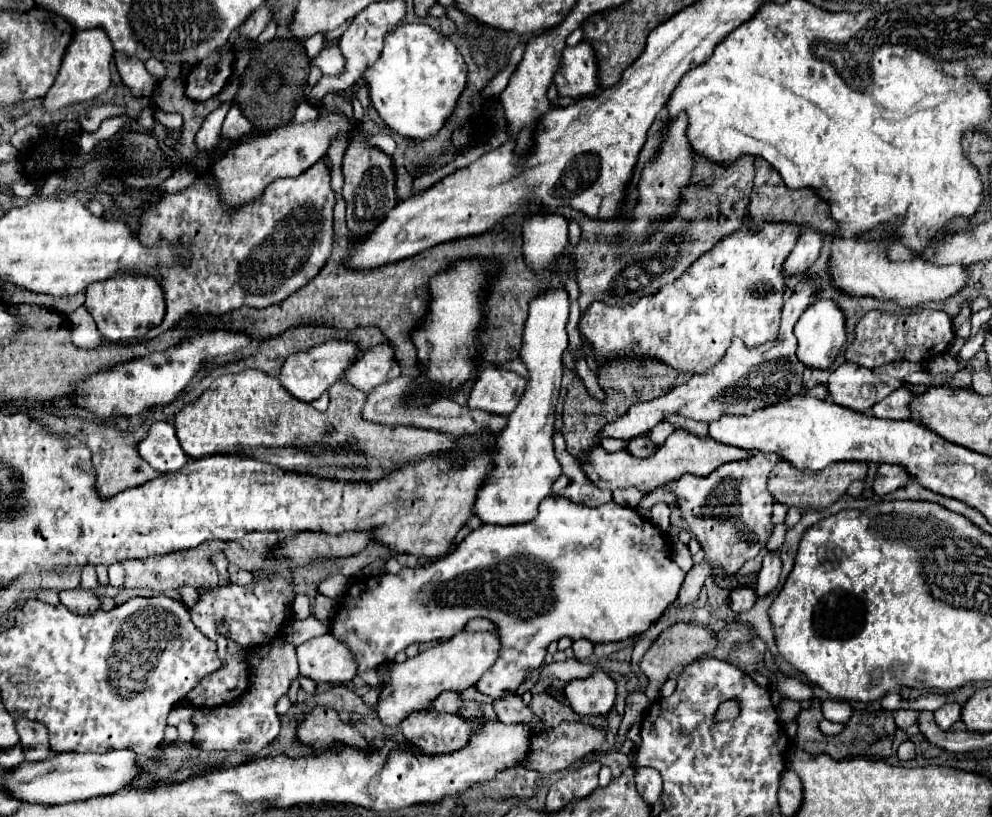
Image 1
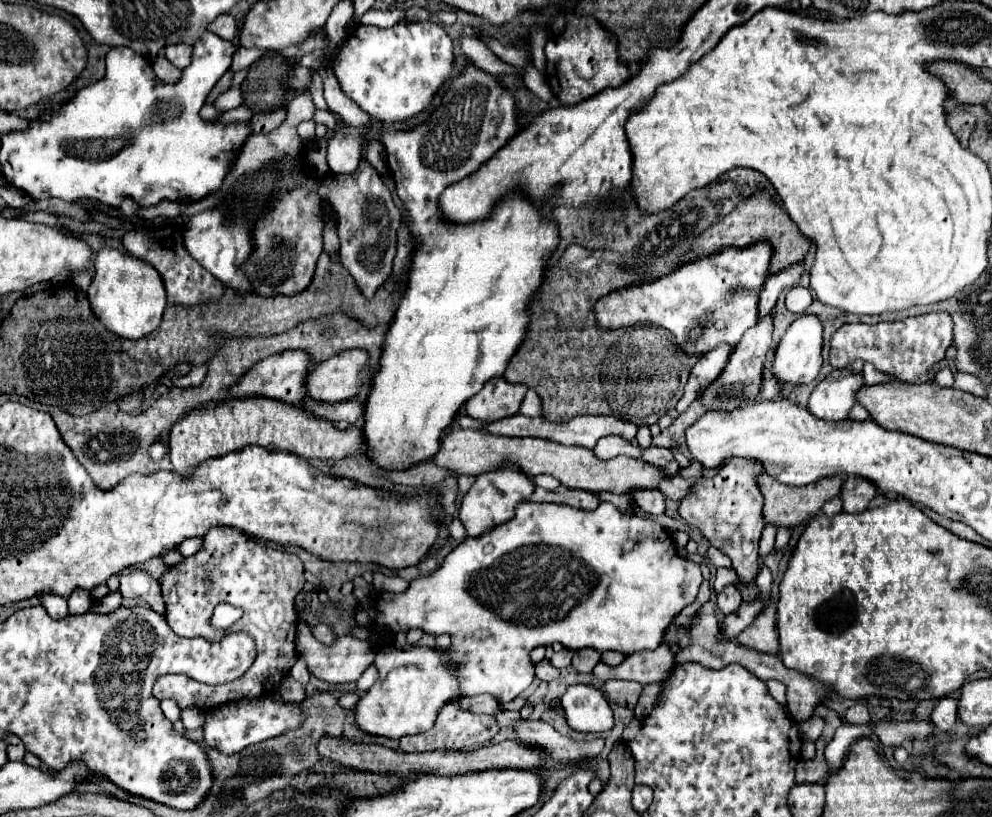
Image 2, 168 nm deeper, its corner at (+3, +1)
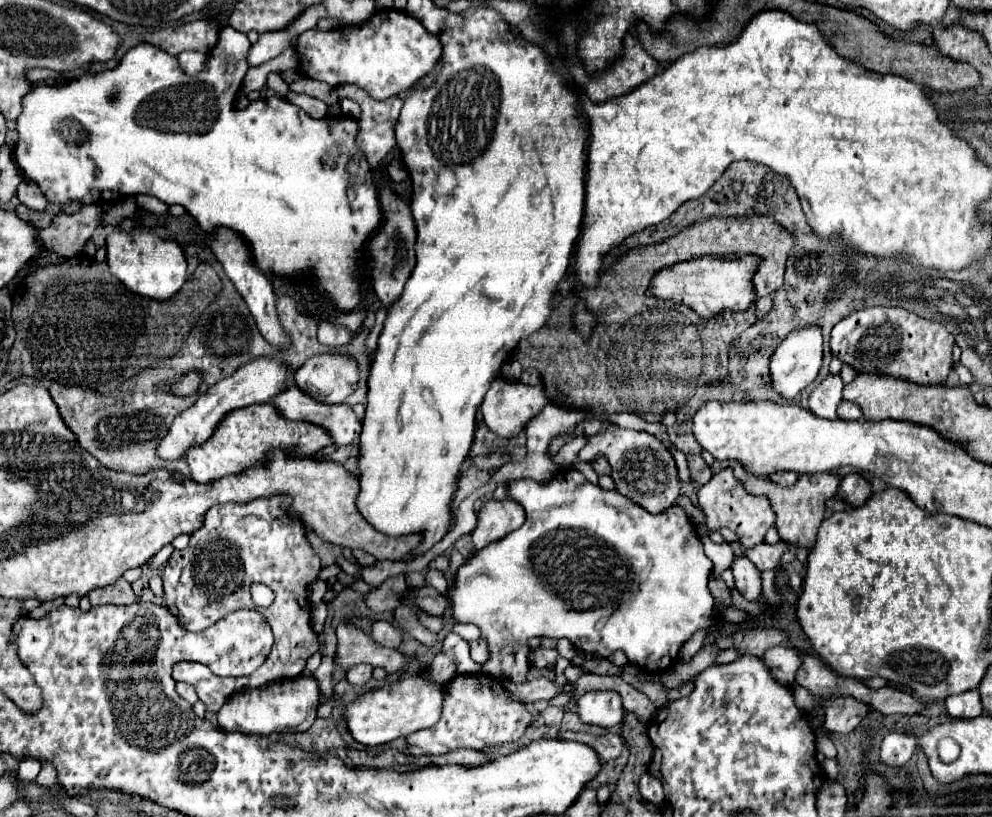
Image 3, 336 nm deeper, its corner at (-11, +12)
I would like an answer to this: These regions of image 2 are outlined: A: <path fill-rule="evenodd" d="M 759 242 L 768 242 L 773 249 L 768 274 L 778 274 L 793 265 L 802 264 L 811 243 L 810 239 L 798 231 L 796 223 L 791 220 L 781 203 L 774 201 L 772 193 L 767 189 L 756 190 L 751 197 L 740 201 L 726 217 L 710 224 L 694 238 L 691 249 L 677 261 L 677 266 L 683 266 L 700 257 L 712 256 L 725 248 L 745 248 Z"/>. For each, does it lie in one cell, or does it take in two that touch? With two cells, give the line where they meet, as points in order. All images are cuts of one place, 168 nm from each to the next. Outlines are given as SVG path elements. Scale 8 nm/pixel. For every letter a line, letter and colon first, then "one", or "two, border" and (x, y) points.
A: one

